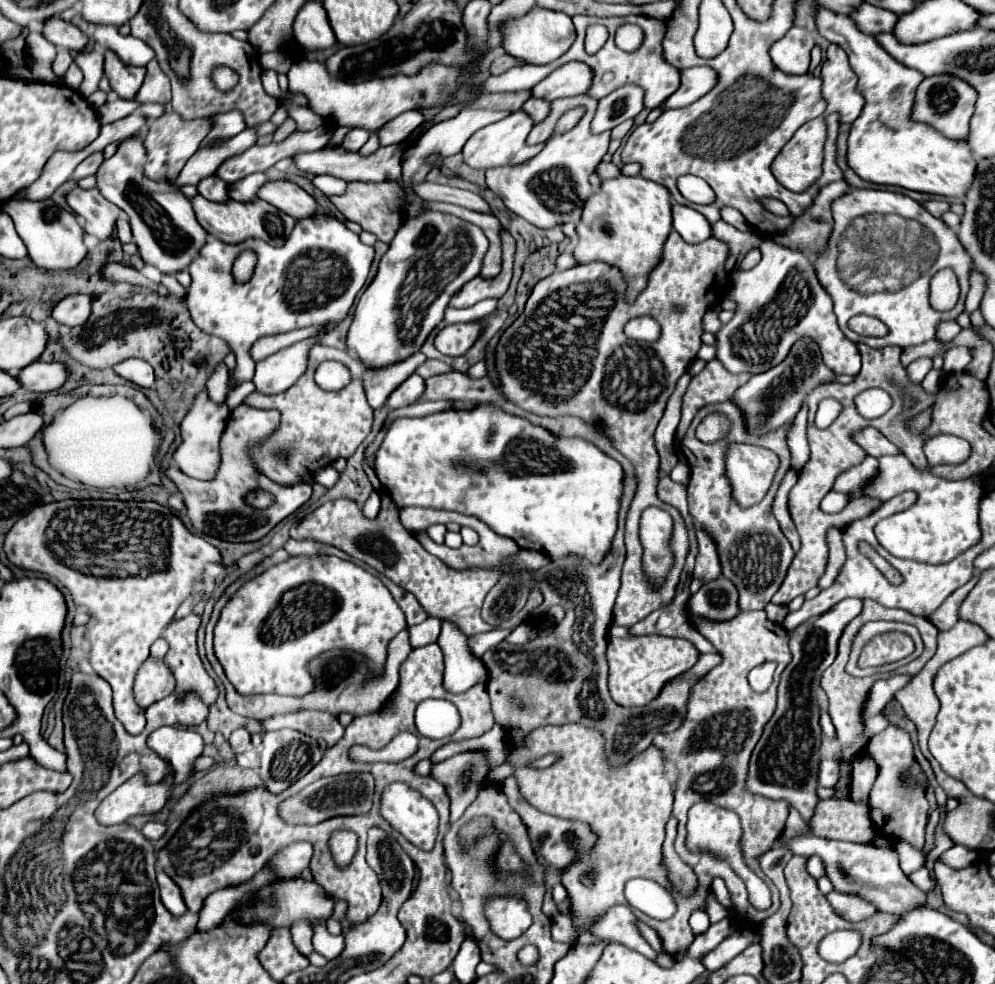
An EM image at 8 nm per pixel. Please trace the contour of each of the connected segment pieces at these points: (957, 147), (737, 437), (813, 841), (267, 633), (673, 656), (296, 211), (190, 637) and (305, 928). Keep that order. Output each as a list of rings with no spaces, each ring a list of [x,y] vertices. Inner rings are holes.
[[[824,6],[814,8],[816,32],[846,50],[850,66],[858,74],[858,92],[866,98],[862,114],[848,136],[848,166],[864,180],[884,186],[902,186],[916,192],[964,198],[974,180],[976,160],[966,142],[948,140],[926,124],[912,122],[910,112],[922,74],[896,62],[872,34],[858,30],[846,14],[834,14]]]
[[[726,400],[726,402],[704,406],[694,416],[694,420],[692,420],[692,424],[682,440],[682,452],[690,464],[690,470],[692,470],[690,484],[688,484],[690,514],[696,518],[696,522],[702,528],[706,528],[706,534],[710,538],[714,538],[720,566],[722,566],[722,574],[728,580],[732,580],[734,586],[738,588],[742,610],[762,610],[770,602],[772,594],[778,592],[782,580],[786,578],[786,570],[788,570],[790,562],[794,560],[794,550],[792,550],[790,542],[786,540],[786,536],[782,534],[782,530],[772,514],[772,500],[776,496],[776,490],[778,490],[782,478],[786,476],[786,470],[790,470],[790,448],[786,444],[786,434],[788,434],[790,426],[792,426],[792,422],[788,422],[786,426],[782,426],[770,434],[764,434],[762,438],[754,438],[754,434],[746,434],[742,410],[738,410],[738,406],[734,406],[734,402]],[[712,412],[726,414],[732,422],[732,432],[724,440],[718,440],[714,444],[704,444],[694,436],[694,430],[700,424],[700,420]],[[734,442],[748,442],[748,444],[766,446],[766,448],[772,448],[780,456],[780,470],[778,470],[774,484],[770,486],[766,498],[754,506],[748,506],[748,508],[742,508],[742,506],[738,506],[738,502],[734,502],[734,498],[730,496],[732,486],[726,478],[726,446],[730,446]]]
[[[806,834],[790,842],[790,850],[794,854],[818,854],[826,864],[826,876],[832,880],[834,890],[860,894],[862,898],[876,904],[880,912],[892,912],[900,916],[926,904],[926,898],[928,898],[926,892],[922,892],[910,880],[904,880],[904,872],[900,870],[896,850],[878,850],[866,844],[826,840],[814,834]]]
[[[292,556],[244,582],[234,592],[214,626],[214,652],[226,678],[240,694],[274,692],[284,696],[306,696],[316,686],[316,678],[308,670],[312,658],[332,648],[348,648],[366,652],[372,668],[380,668],[386,660],[388,642],[404,628],[404,612],[380,578],[334,556]]]
[[[632,636],[610,638],[608,646],[608,688],[616,704],[624,708],[646,706],[662,692],[662,686],[696,664],[700,652],[694,645],[680,638],[668,636]]]
[[[272,180],[266,186],[260,188],[260,198],[274,204],[282,212],[300,218],[310,218],[318,212],[316,198],[302,190],[298,184],[286,182],[286,180]]]
[[[196,614],[170,622],[170,626],[162,634],[170,644],[170,650],[164,656],[164,660],[172,668],[178,680],[176,694],[186,690],[196,690],[206,704],[212,704],[218,698],[218,688],[216,682],[204,670],[196,650],[198,626],[200,626],[200,616]]]
[[[303,921],[294,925],[290,929],[290,932],[292,942],[294,942],[294,946],[298,948],[298,952],[304,954],[304,956],[308,956],[308,954],[312,952],[312,942],[310,942],[310,938],[312,938],[312,928]]]

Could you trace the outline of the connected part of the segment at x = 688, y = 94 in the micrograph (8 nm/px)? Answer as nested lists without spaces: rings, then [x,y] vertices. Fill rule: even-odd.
[[[696,66],[686,68],[680,72],[680,88],[666,100],[664,108],[682,108],[692,102],[696,102],[702,94],[706,94],[710,88],[714,88],[718,76],[708,66]]]

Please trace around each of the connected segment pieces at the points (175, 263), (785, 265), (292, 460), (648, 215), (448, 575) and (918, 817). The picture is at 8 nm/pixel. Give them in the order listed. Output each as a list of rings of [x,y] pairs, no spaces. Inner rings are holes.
[[[130,136],[118,144],[112,158],[104,160],[96,178],[98,190],[106,194],[110,202],[120,206],[130,216],[134,242],[138,244],[140,256],[146,264],[156,266],[164,274],[176,274],[196,258],[204,242],[208,240],[206,230],[196,222],[192,202],[172,184],[154,182],[144,176],[146,150],[140,136]]]
[[[766,240],[760,246],[760,252],[762,260],[758,266],[752,270],[734,270],[730,276],[730,298],[738,304],[738,310],[716,334],[716,358],[734,374],[760,374],[780,364],[800,334],[812,334],[818,340],[822,360],[830,370],[834,362],[834,368],[840,374],[858,374],[858,348],[840,332],[832,312],[832,298],[820,286],[814,262],[800,250],[780,246],[772,240]]]
[[[316,344],[310,350],[306,372],[302,374],[302,378],[298,378],[298,382],[292,388],[276,396],[252,392],[248,398],[244,398],[244,404],[252,408],[276,408],[282,414],[282,422],[278,430],[260,446],[258,452],[254,452],[258,460],[258,470],[280,484],[292,486],[296,482],[304,482],[302,480],[304,474],[314,474],[318,468],[330,466],[338,458],[348,460],[372,429],[374,410],[366,402],[366,394],[362,386],[362,372],[364,370],[362,370],[360,360],[354,358],[352,354]],[[326,360],[336,360],[350,370],[352,380],[348,386],[336,392],[328,392],[328,390],[322,390],[314,382],[314,372],[318,364]]]
[[[620,176],[606,180],[600,190],[586,200],[576,232],[576,260],[580,264],[600,260],[618,266],[628,278],[626,298],[632,302],[646,286],[650,270],[654,270],[662,256],[664,240],[672,232],[670,192],[662,184],[650,182],[642,176]]]
[[[382,494],[382,506],[376,518],[366,518],[362,514],[362,508],[356,502],[350,502],[350,498],[338,498],[306,514],[298,524],[290,528],[290,536],[296,540],[308,538],[336,546],[352,558],[366,562],[370,568],[378,570],[400,588],[412,592],[430,616],[454,622],[466,636],[487,632],[486,622],[480,616],[480,608],[482,598],[498,582],[498,570],[448,568],[444,562],[428,554],[420,546],[420,542],[400,524],[398,506],[394,506],[388,494]]]
[[[888,726],[884,732],[872,736],[872,740],[866,746],[866,754],[876,760],[878,764],[878,778],[872,786],[868,804],[870,804],[870,818],[874,826],[892,838],[904,838],[914,848],[924,846],[924,828],[928,820],[928,802],[924,798],[922,788],[910,788],[906,790],[900,782],[900,776],[912,766],[914,752],[912,752],[912,740],[910,734],[898,726]]]

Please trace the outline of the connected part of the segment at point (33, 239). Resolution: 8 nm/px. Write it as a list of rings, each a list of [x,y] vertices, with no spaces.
[[[38,202],[38,204],[12,206],[12,218],[20,238],[28,248],[28,256],[36,266],[46,270],[66,270],[78,266],[80,260],[86,256],[86,246],[82,242],[84,230],[78,224],[76,214],[60,208],[58,204]]]

